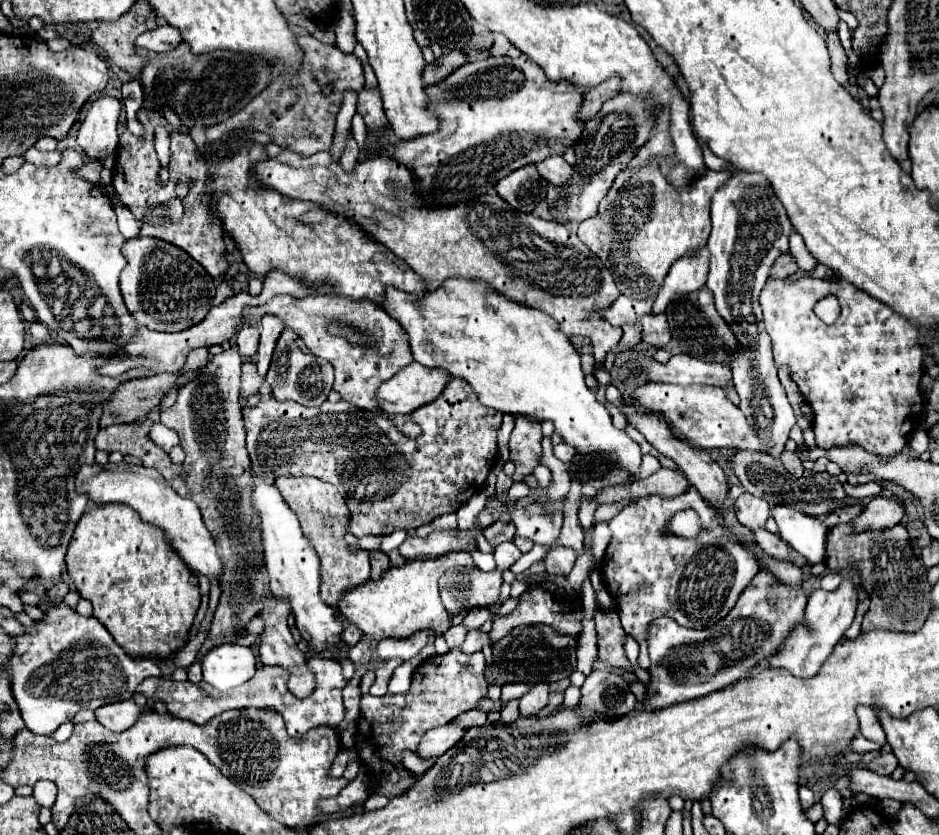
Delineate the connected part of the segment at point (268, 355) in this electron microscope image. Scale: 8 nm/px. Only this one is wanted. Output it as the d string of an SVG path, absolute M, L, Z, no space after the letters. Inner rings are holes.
M264 316L262 324L260 324L260 344L258 344L258 354L256 354L256 366L258 366L258 374L266 376L270 360L272 360L272 352L274 352L274 344L278 342L278 336L282 334L284 326L280 320L276 320L274 316Z

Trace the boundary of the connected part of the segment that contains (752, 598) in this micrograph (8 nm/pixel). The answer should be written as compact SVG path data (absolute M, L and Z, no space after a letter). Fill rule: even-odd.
M758 572L754 584L744 590L730 616L712 626L712 630L682 628L670 618L654 620L648 628L652 672L646 708L658 710L690 702L746 678L752 668L764 664L776 652L794 626L802 624L804 608L806 594L800 588L774 584L772 574ZM768 592L776 596L776 604L768 604Z

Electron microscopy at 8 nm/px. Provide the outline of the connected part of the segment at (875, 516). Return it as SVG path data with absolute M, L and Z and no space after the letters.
M876 496L872 498L866 508L862 510L862 514L852 522L852 528L856 532L862 530L884 530L884 528L892 528L896 526L904 516L904 506L894 500L894 498L886 498L886 496Z

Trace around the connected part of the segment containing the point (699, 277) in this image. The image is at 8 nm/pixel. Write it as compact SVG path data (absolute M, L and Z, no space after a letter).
M702 248L702 252L690 252L690 256L682 256L676 260L658 292L658 300L654 304L654 312L664 312L670 300L680 292L694 292L706 284L710 268L710 252Z

